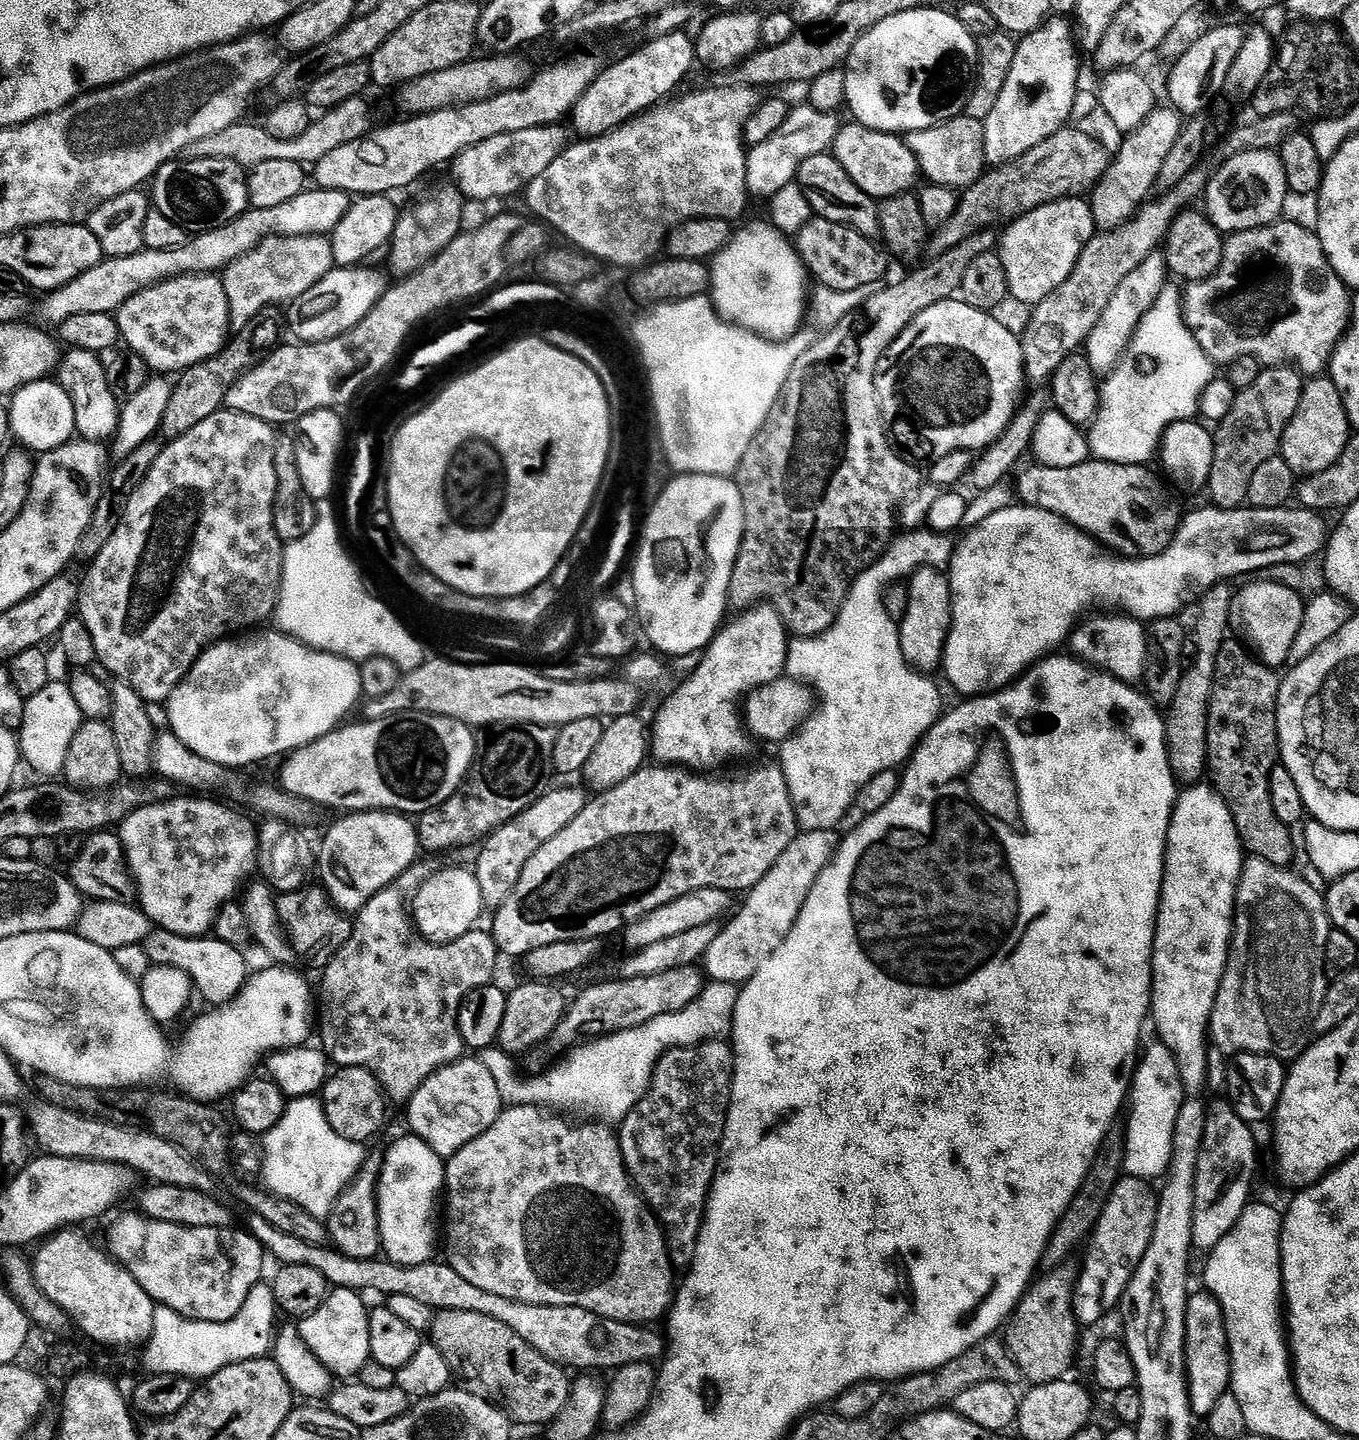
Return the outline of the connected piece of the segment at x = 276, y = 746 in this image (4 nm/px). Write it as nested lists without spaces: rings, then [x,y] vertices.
[[[279,630],[259,632],[252,634],[257,634],[257,636],[250,637],[248,641],[240,640],[244,638],[225,638],[217,640],[215,644],[205,648],[203,654],[192,663],[191,668],[180,677],[175,687],[169,691],[166,701],[169,724],[167,724],[167,727],[172,735],[180,739],[182,746],[186,746],[194,754],[222,765],[225,770],[244,768],[247,764],[256,764],[259,760],[268,760],[271,756],[278,756],[282,752],[284,752],[283,754],[291,754],[298,748],[305,748],[308,744],[314,743],[327,732],[331,732],[345,719],[343,716],[355,706],[356,702],[358,704],[361,701],[364,691],[357,661],[348,660],[344,656],[335,656],[329,652],[319,652],[317,648],[309,648],[308,645],[300,643],[299,640],[295,640],[292,636],[287,636],[285,632]]]

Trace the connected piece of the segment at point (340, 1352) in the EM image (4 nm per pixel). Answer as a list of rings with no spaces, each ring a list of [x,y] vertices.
[[[337,1288],[329,1291],[324,1299],[324,1304],[314,1314],[303,1317],[298,1327],[306,1346],[314,1350],[317,1358],[332,1372],[333,1377],[355,1377],[370,1360],[370,1322],[368,1314],[369,1305],[364,1305],[364,1300],[359,1291],[350,1288]]]

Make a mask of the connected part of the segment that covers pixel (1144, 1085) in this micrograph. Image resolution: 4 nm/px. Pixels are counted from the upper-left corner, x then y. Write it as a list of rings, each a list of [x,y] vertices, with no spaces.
[[[1155,1042],[1148,1049],[1143,1049],[1139,1057],[1135,1073],[1130,1085],[1130,1099],[1126,1104],[1126,1116],[1128,1112],[1128,1129],[1123,1129],[1124,1138],[1124,1167],[1123,1171],[1130,1176],[1136,1176],[1139,1180],[1156,1182],[1168,1171],[1171,1162],[1172,1143],[1174,1142],[1175,1123],[1178,1120],[1180,1107],[1186,1099],[1186,1089],[1180,1080],[1180,1071],[1176,1065],[1174,1054],[1163,1042]]]

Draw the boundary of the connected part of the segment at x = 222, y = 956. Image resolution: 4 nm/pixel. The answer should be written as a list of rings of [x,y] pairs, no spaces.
[[[154,926],[142,947],[149,963],[172,965],[182,969],[191,977],[197,993],[201,993],[212,1006],[227,1004],[236,997],[250,975],[250,967],[246,964],[244,952],[215,936],[180,936],[165,928]]]

